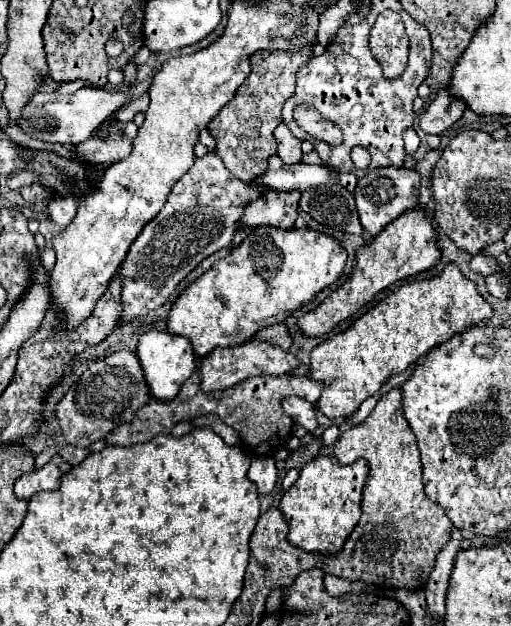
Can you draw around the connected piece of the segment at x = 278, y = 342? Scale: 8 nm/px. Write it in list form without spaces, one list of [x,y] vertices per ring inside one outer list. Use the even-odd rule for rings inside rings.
[[[274,324],[274,326],[268,326],[264,330],[260,330],[258,334],[254,334],[254,340],[258,342],[270,342],[282,350],[288,350],[290,344],[292,344],[292,338],[288,336],[288,330],[284,324]]]

